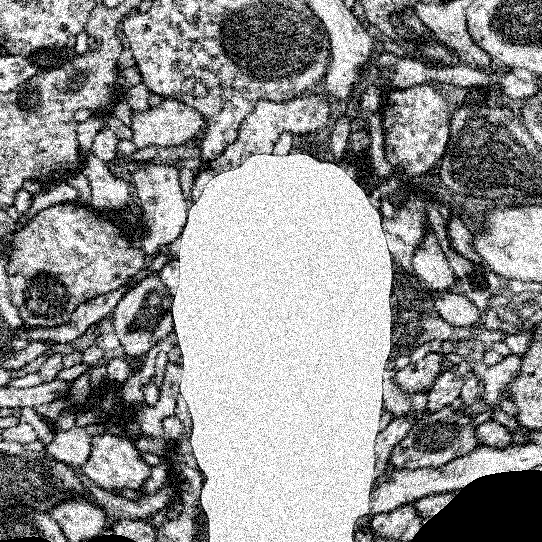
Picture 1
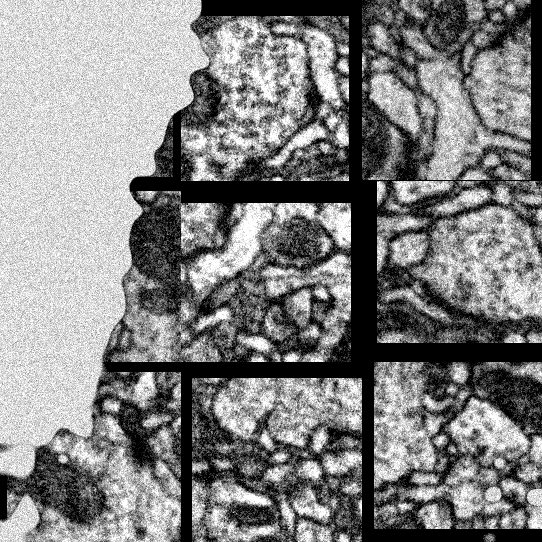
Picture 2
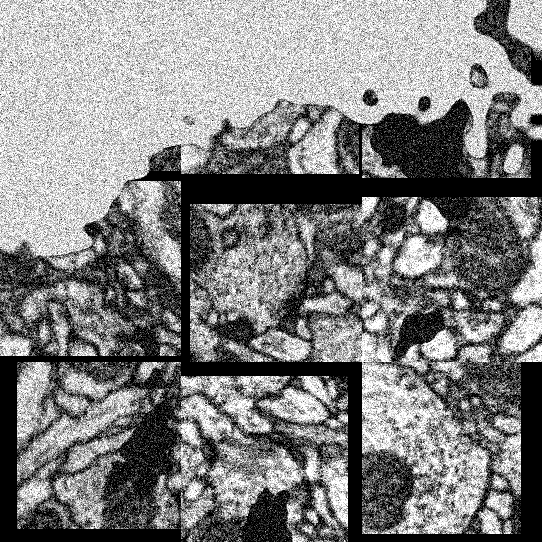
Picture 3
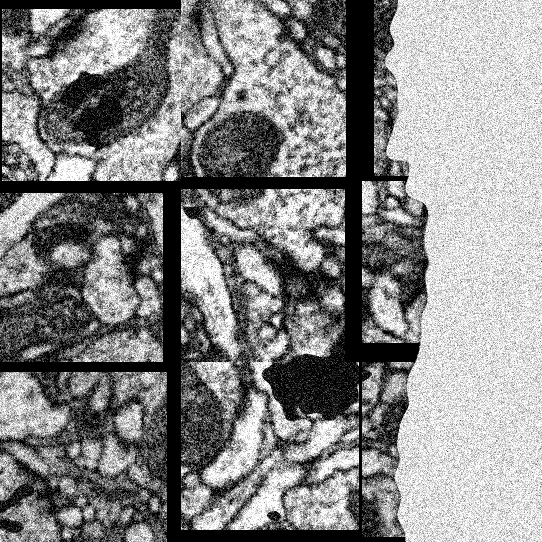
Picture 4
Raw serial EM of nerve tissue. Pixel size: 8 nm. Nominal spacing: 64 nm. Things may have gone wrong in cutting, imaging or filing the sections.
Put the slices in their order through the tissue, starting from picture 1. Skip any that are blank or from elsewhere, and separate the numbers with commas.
1, 3, 4, 2

